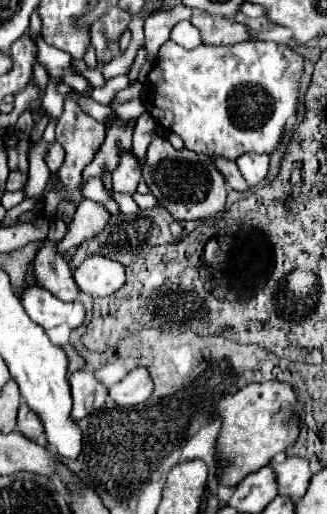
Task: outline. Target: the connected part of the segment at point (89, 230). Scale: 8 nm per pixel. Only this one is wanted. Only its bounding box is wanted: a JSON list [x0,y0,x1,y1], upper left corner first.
[57,199,111,253]

